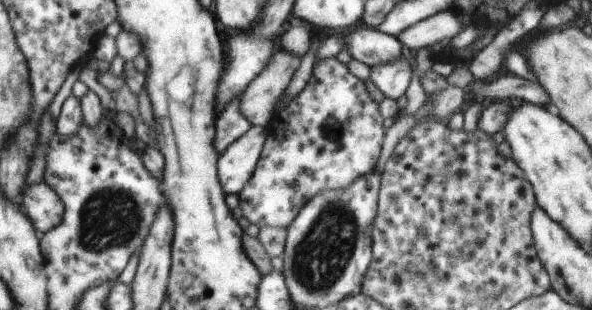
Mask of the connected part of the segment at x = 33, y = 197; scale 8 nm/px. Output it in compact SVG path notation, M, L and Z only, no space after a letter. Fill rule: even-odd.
M45 182L43 184L33 184L29 190L24 190L20 203L41 234L47 234L47 232L55 230L65 220L65 202Z

